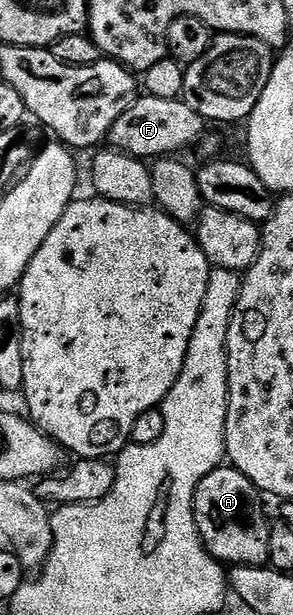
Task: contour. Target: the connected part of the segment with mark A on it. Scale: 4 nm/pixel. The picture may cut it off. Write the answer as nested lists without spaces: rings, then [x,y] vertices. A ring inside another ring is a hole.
[[[221,467],[202,479],[194,495],[194,519],[208,553],[228,567],[268,565],[272,525],[264,514],[262,494],[242,471]]]

